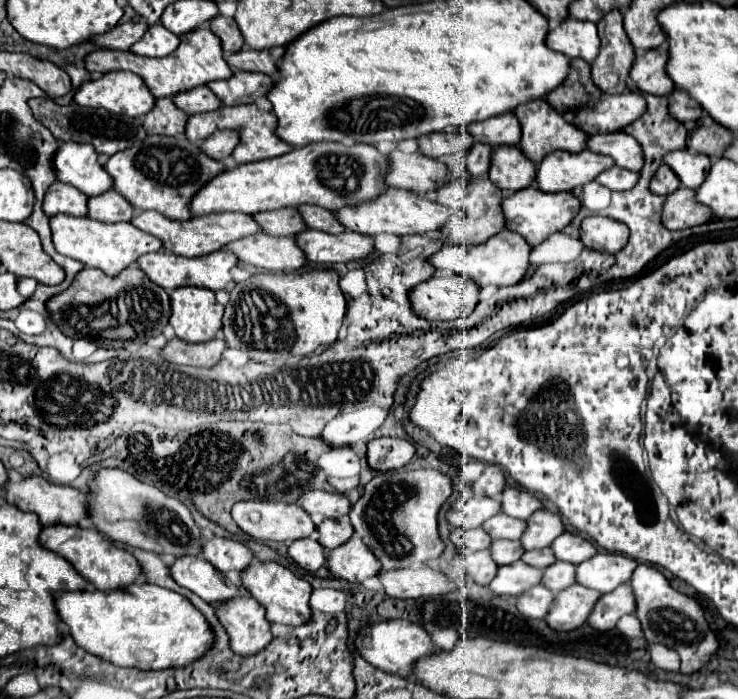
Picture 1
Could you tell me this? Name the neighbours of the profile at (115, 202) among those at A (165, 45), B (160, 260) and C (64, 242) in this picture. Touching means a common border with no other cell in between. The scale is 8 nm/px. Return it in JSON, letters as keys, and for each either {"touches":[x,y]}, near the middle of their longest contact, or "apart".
{"A":"apart","B":"apart","C":{"touches":[107,222]}}

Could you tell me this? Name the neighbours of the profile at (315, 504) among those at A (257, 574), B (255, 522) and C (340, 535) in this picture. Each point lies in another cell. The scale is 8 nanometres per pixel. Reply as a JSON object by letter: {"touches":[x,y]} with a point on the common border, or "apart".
{"A":"apart","B":{"touches":[307,513]},"C":{"touches":[330,518]}}

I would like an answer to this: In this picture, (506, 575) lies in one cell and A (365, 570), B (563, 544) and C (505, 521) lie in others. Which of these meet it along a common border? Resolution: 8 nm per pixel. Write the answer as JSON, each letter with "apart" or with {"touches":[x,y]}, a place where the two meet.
{"A":"apart","B":"apart","C":"apart"}

